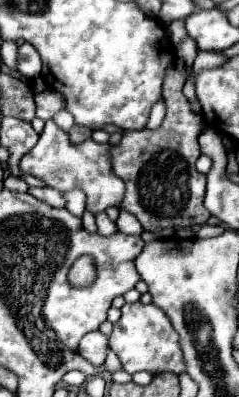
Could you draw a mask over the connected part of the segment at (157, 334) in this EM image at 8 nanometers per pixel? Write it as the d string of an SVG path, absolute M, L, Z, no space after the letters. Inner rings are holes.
M125 304L121 308L121 320L113 326L113 332L109 336L109 348L119 356L123 370L129 374L135 372L173 372L173 374L183 374L185 372L185 360L179 344L179 334L171 326L167 314L157 308L155 304Z

